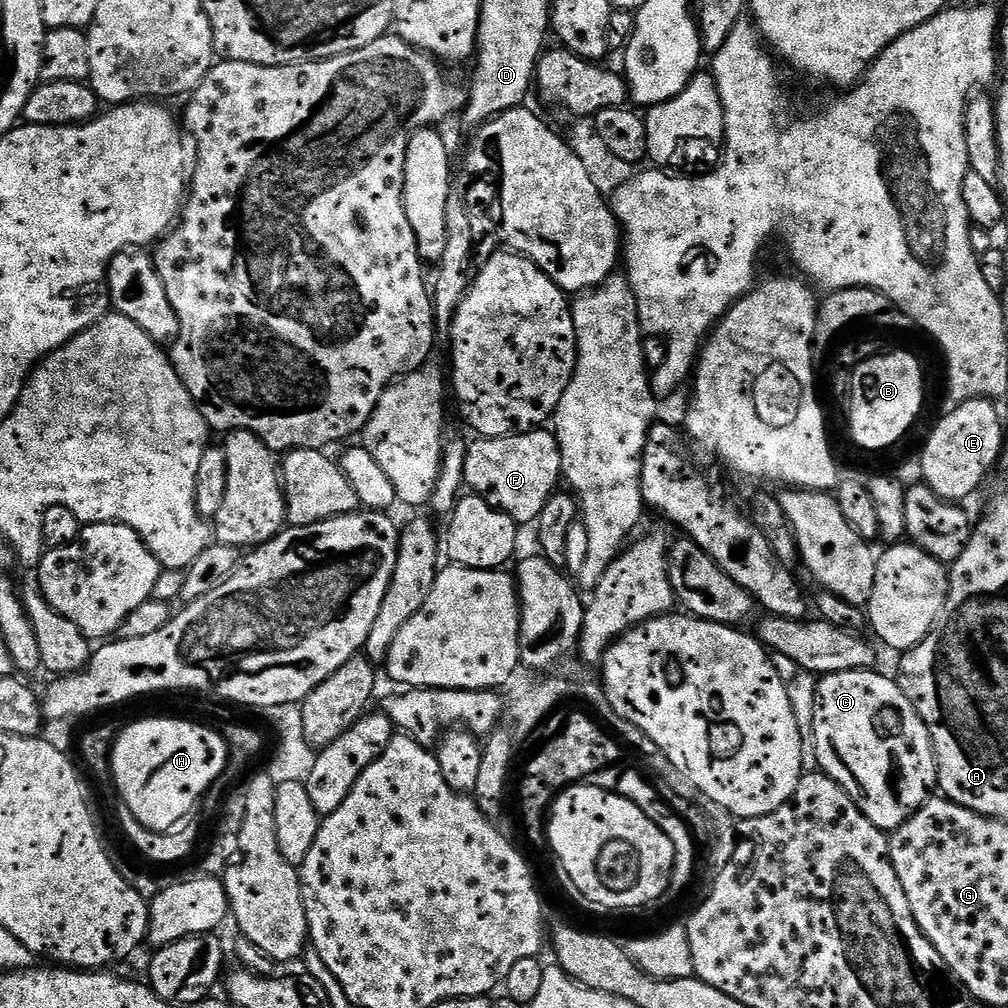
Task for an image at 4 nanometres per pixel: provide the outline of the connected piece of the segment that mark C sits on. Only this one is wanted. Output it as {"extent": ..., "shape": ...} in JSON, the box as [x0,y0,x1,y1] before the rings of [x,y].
{"extent":[814,670,938,834],"shape":[[[880,670],[839,672],[838,674],[819,677],[816,686],[814,746],[818,750],[819,771],[834,782],[838,782],[838,786],[842,786],[842,790],[846,790],[846,794],[850,794],[850,798],[856,803],[858,810],[862,810],[862,814],[866,814],[866,818],[870,818],[870,822],[874,822],[874,826],[878,826],[886,834],[895,832],[898,826],[905,824],[930,799],[938,784],[936,779],[936,751],[932,745],[930,730],[926,726],[926,722],[922,722],[922,718],[918,714],[918,710],[914,710],[910,698],[906,698],[906,694],[902,694],[899,683],[893,677],[891,680],[890,677],[883,676]]]}

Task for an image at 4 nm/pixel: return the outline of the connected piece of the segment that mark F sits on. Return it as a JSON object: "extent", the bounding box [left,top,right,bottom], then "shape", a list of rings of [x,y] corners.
{"extent":[465,430,562,526],"shape":[[[548,430],[518,432],[515,436],[485,436],[467,445],[465,485],[520,526],[539,521],[542,506],[546,506],[552,493],[557,491],[559,484],[556,483],[562,480],[560,447],[555,435],[544,431]]]}

